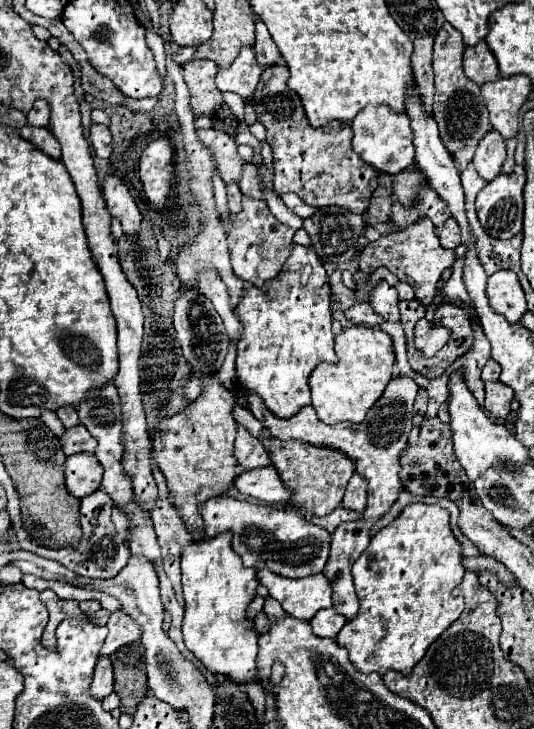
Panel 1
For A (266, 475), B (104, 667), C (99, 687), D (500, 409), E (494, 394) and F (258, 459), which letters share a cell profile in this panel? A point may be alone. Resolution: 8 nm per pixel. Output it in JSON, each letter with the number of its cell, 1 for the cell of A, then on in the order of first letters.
{"A":1,"B":2,"C":2,"D":3,"E":3,"F":4}

